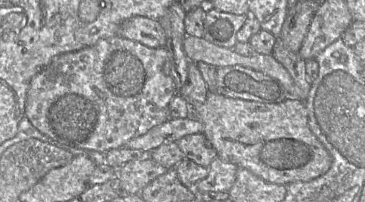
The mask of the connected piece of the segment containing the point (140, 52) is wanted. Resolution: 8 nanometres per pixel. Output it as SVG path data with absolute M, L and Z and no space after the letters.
M114 36L101 39L92 46L55 56L31 79L26 96L25 116L35 128L50 138L51 143L72 152L74 155L85 154L88 151L105 153L110 149L124 147L130 140L145 134L150 129L170 119L169 104L176 94L175 82L170 69L169 53L165 47L152 48L138 41Z

